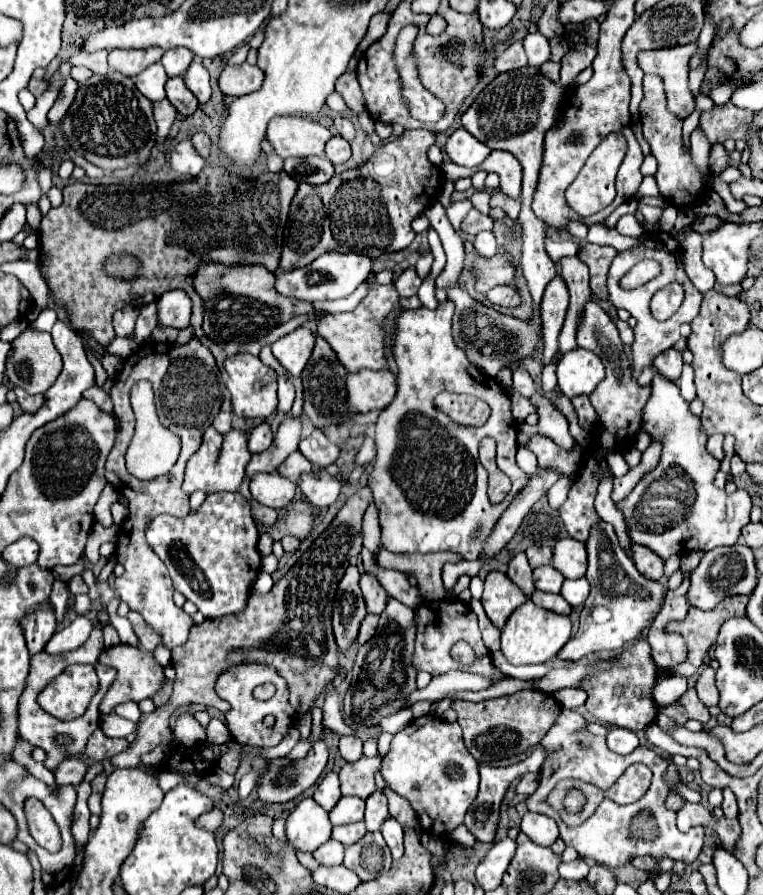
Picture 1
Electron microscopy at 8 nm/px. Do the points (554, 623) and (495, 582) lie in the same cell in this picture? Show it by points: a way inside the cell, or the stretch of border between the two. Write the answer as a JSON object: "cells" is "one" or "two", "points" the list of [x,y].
{"cells":"two","points":[[501,629],[506,624],[510,614],[529,599]]}

